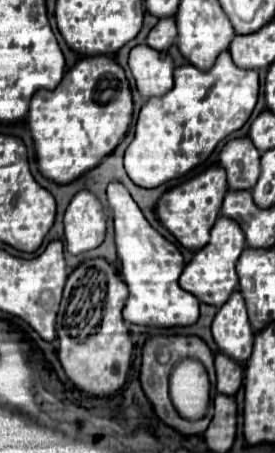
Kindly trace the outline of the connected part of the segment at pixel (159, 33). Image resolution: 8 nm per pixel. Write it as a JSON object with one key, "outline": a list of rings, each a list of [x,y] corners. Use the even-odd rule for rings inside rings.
{"outline":[[[161,18],[157,22],[157,26],[149,32],[147,36],[147,44],[159,52],[169,50],[169,46],[175,42],[177,38],[177,26],[173,18]]]}

